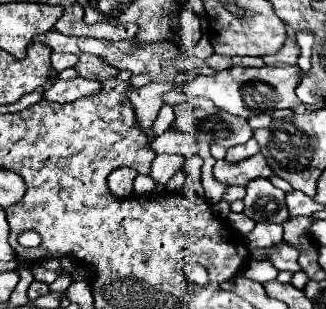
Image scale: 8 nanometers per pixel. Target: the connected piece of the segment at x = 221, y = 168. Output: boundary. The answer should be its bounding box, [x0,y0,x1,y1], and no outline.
[213,152,273,186]

